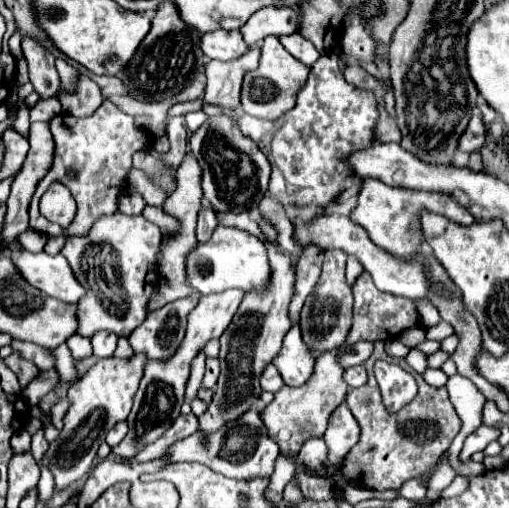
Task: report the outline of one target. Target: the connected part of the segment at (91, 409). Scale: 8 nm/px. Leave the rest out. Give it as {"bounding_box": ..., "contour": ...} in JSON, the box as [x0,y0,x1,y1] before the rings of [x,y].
{"bounding_box":[43,353,147,489],"contour":[[[135,353],[131,359],[119,359],[119,357],[99,359],[77,383],[69,387],[67,399],[71,401],[71,407],[63,419],[65,427],[59,439],[51,443],[43,459],[43,463],[51,469],[55,485],[59,489],[77,483],[85,473],[93,469],[93,459],[97,455],[99,443],[103,443],[109,429],[113,429],[119,421],[125,421],[131,411],[133,395],[143,377],[145,363],[147,363],[145,353]]]}

